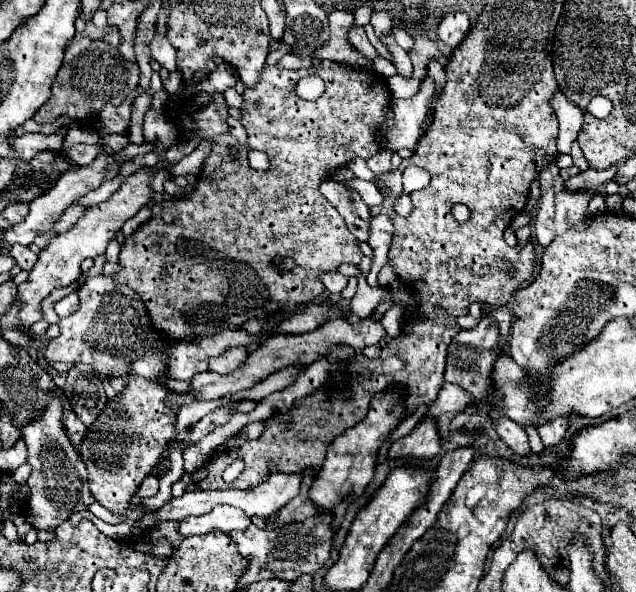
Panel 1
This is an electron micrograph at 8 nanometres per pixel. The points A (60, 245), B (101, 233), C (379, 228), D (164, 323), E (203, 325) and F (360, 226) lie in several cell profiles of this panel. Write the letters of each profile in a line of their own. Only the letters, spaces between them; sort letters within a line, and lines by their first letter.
A B
C
D E
F

